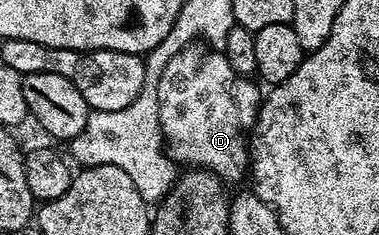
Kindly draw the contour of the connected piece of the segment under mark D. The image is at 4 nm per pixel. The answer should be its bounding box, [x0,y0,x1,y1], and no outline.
[157,46,263,186]

